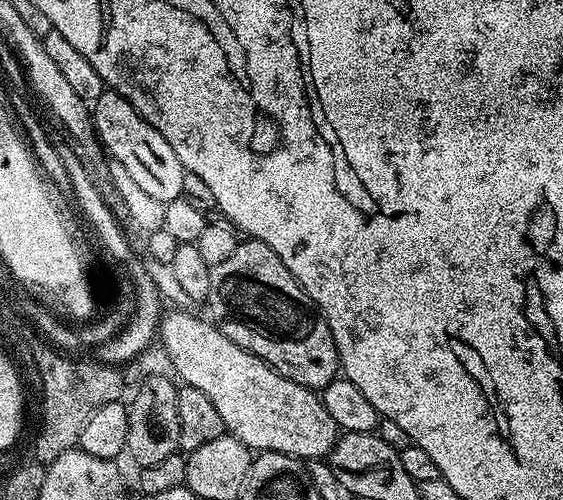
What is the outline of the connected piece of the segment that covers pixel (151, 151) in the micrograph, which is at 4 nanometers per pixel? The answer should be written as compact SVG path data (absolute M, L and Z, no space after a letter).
M105 89L91 104L90 110L96 138L100 140L103 150L112 154L115 163L122 165L145 193L151 193L163 203L181 198L185 169L178 161L174 149L170 149L170 141L166 141L158 129L151 127L117 91L111 89Z

